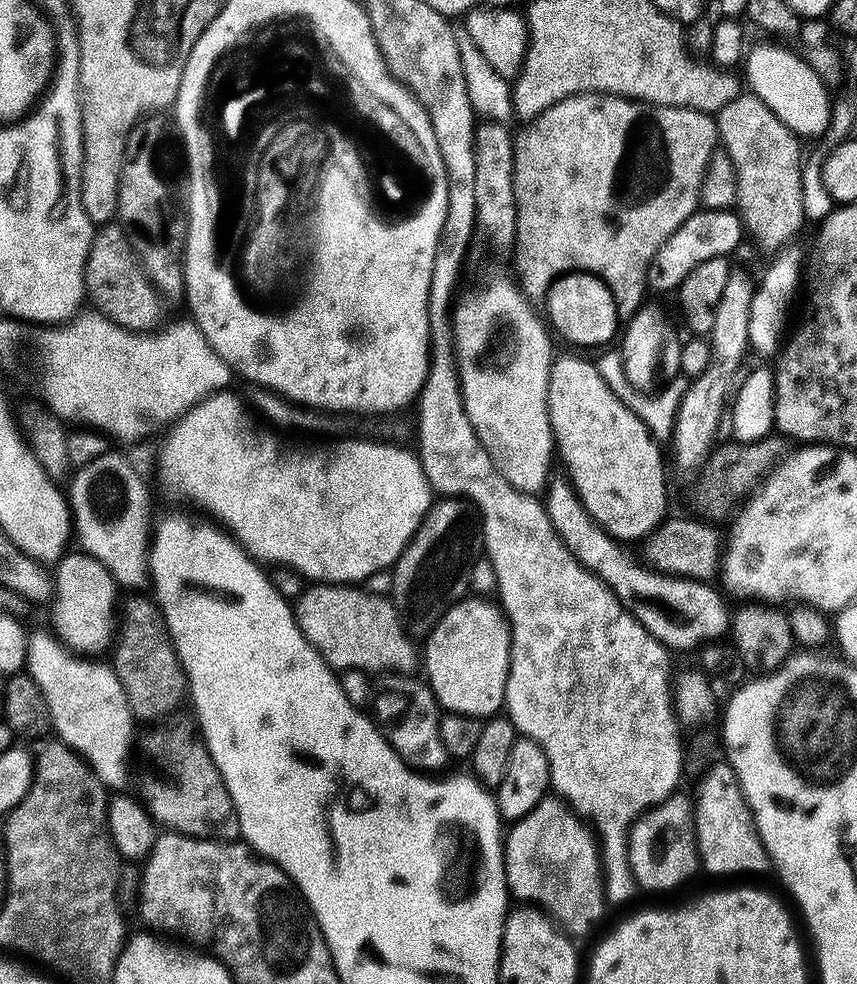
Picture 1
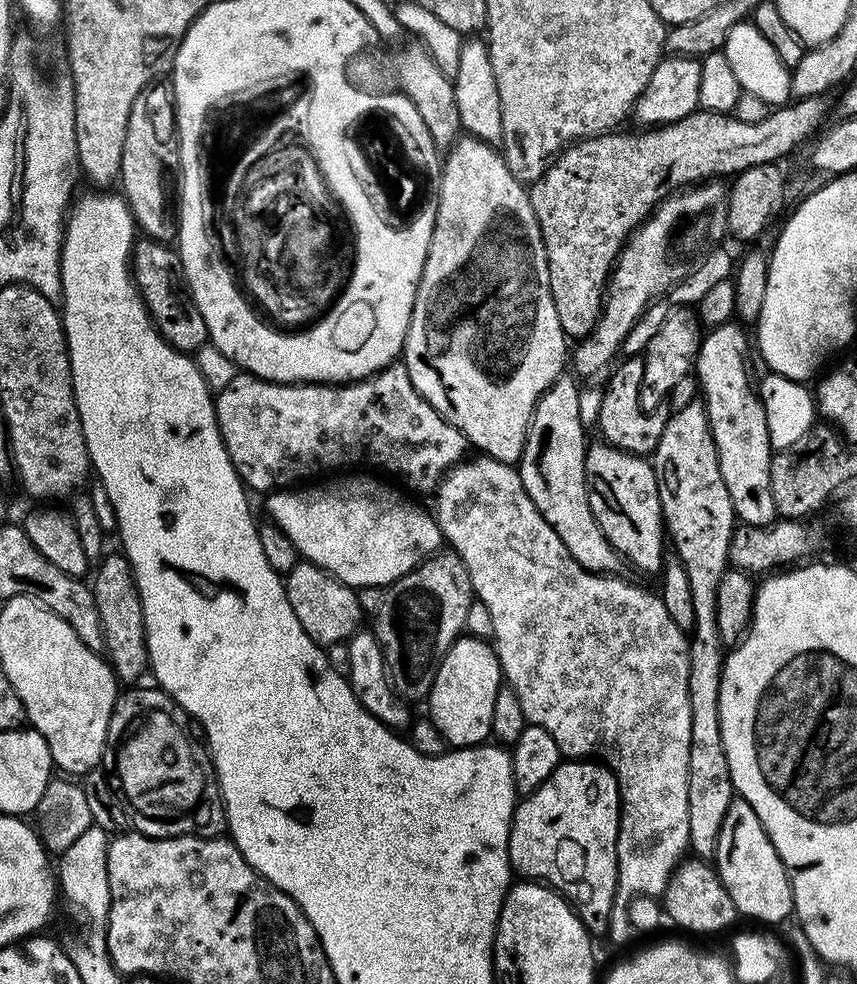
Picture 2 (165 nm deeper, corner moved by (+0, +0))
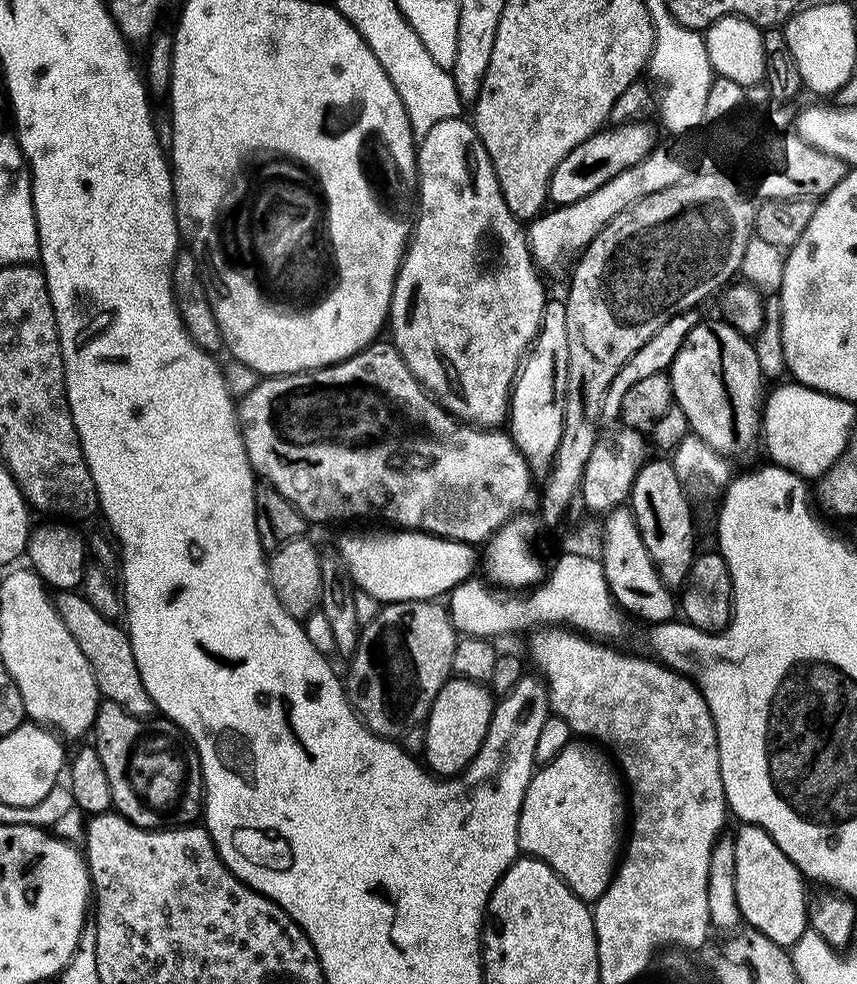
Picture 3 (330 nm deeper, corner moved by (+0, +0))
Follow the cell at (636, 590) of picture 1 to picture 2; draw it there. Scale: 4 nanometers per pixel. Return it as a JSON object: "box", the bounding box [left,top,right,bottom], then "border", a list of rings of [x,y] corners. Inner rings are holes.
{"box":[518,374,622,574],"border":[[[565,374],[555,380],[536,403],[532,425],[518,471],[530,502],[538,506],[542,518],[550,522],[554,534],[562,538],[562,546],[570,550],[574,562],[588,572],[616,574],[621,570],[622,557],[602,534],[588,501],[588,483],[584,477],[584,420],[580,417],[580,388]]]}

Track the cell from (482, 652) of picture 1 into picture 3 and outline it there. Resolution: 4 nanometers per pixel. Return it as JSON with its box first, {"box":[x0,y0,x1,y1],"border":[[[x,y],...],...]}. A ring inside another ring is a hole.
{"box":[423,678,493,778],"border":[[[449,678],[442,690],[438,690],[438,698],[434,698],[427,721],[423,725],[423,763],[441,778],[459,776],[466,766],[470,766],[478,750],[482,750],[482,742],[486,742],[493,707],[493,693],[483,683],[463,678]]]}

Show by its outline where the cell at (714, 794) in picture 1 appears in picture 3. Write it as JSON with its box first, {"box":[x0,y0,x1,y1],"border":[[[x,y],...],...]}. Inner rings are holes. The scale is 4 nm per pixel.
{"box":[734,824,810,949],"border":[[[756,824],[739,825],[740,829],[734,832],[736,845],[734,854],[736,855],[736,889],[738,890],[738,906],[743,923],[749,928],[756,929],[757,932],[766,934],[770,942],[778,942],[778,946],[791,949],[792,945],[802,938],[802,934],[809,927],[810,917],[808,915],[809,897],[804,896],[805,877],[801,876],[794,862],[782,854],[782,850],[774,842],[772,835],[766,830],[762,830]]]}

